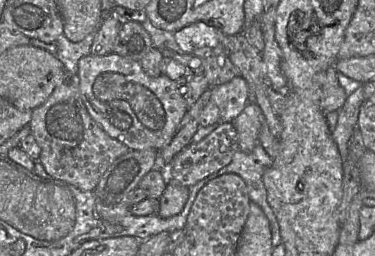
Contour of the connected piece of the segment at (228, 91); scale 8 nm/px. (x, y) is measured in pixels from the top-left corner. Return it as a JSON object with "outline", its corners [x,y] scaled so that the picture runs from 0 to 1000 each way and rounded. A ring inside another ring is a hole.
{"outline":[[[643,297],[600,328],[563,340],[560,352],[563,398],[587,438],[587,477],[621,480],[664,402],[664,340]]]}

